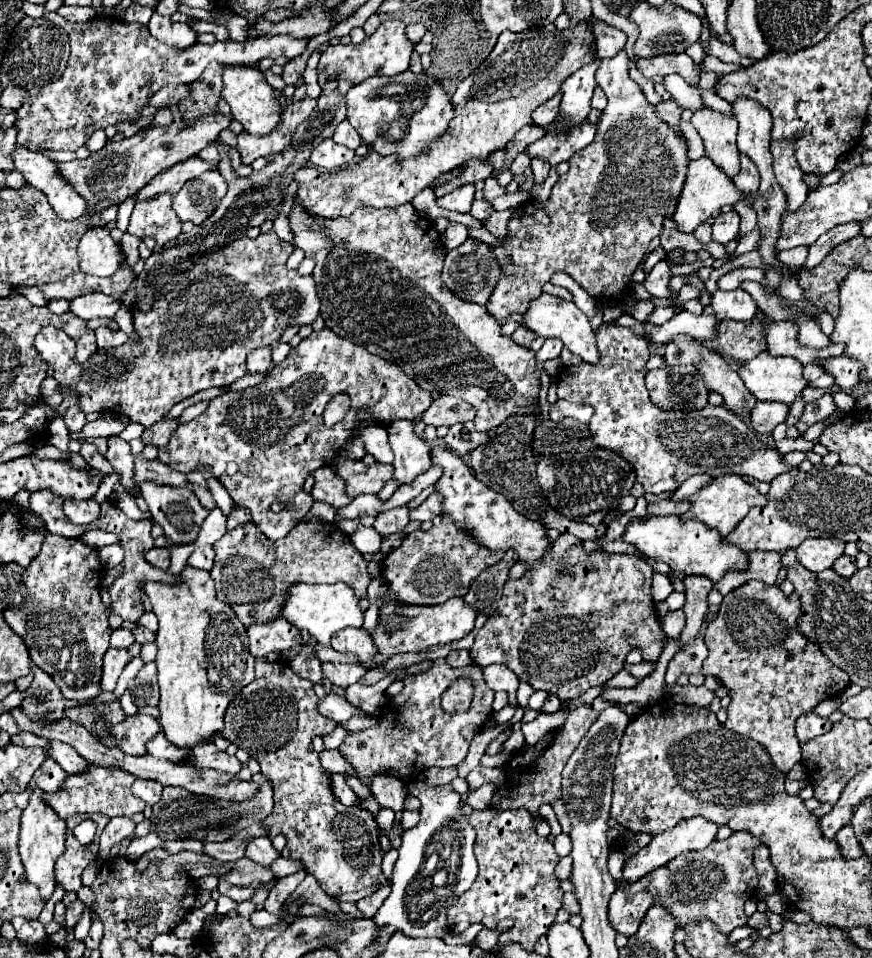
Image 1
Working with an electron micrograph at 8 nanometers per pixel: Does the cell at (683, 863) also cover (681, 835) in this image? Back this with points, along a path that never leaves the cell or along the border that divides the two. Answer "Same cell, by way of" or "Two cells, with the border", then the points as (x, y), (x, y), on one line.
Two cells, with the border (617, 886), (629, 885), (630, 882), (639, 880), (644, 874), (649, 874), (652, 870), (667, 864), (678, 854), (692, 850), (703, 850), (716, 839)

